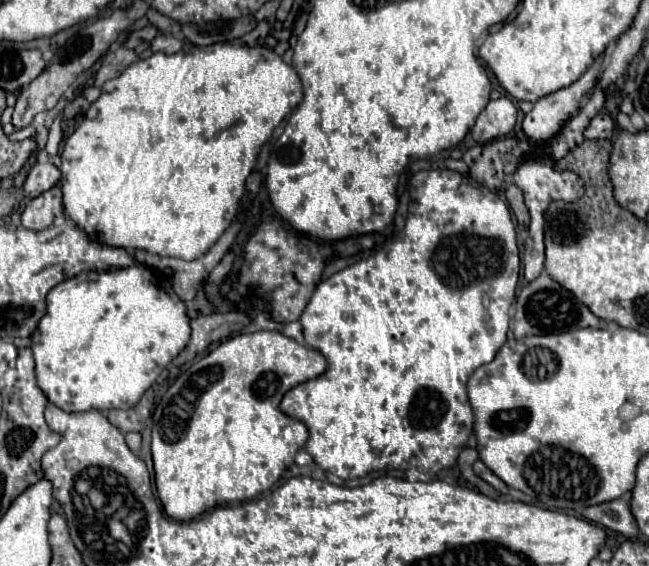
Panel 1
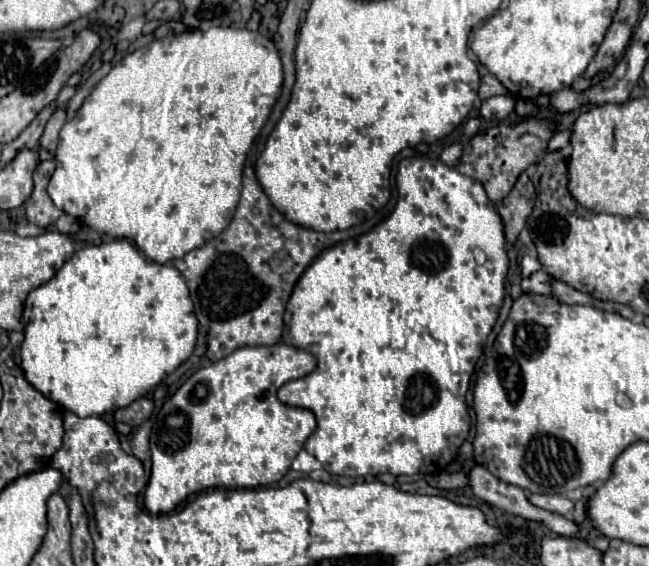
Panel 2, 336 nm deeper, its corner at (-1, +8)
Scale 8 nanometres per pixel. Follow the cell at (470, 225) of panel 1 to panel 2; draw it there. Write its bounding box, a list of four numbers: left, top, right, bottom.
[278,158,509,476]

